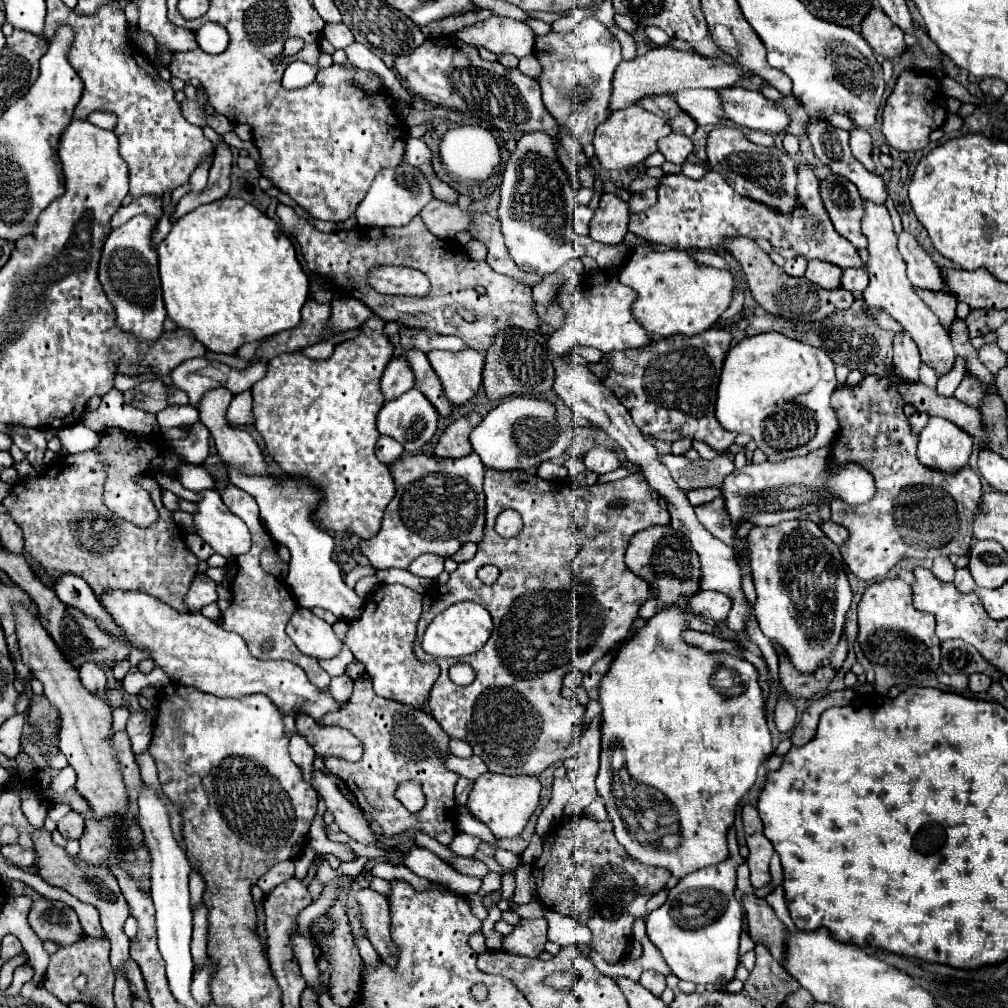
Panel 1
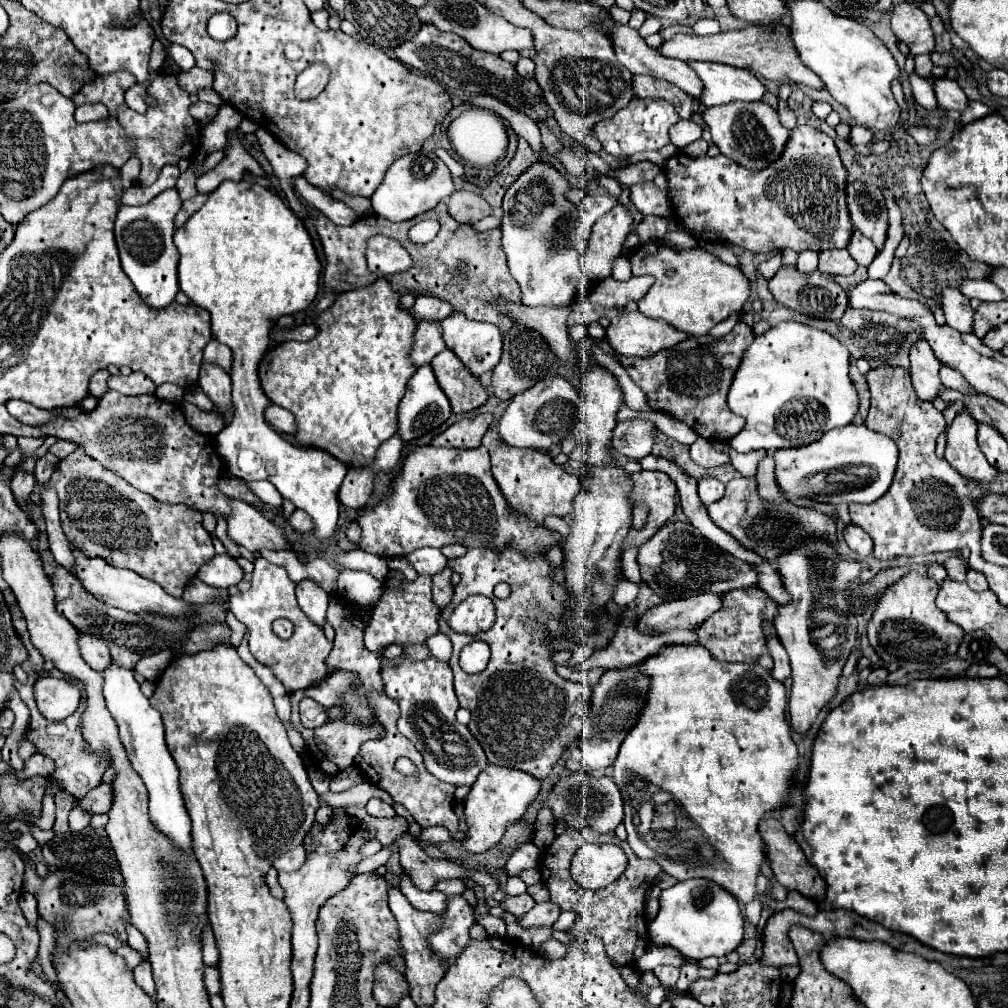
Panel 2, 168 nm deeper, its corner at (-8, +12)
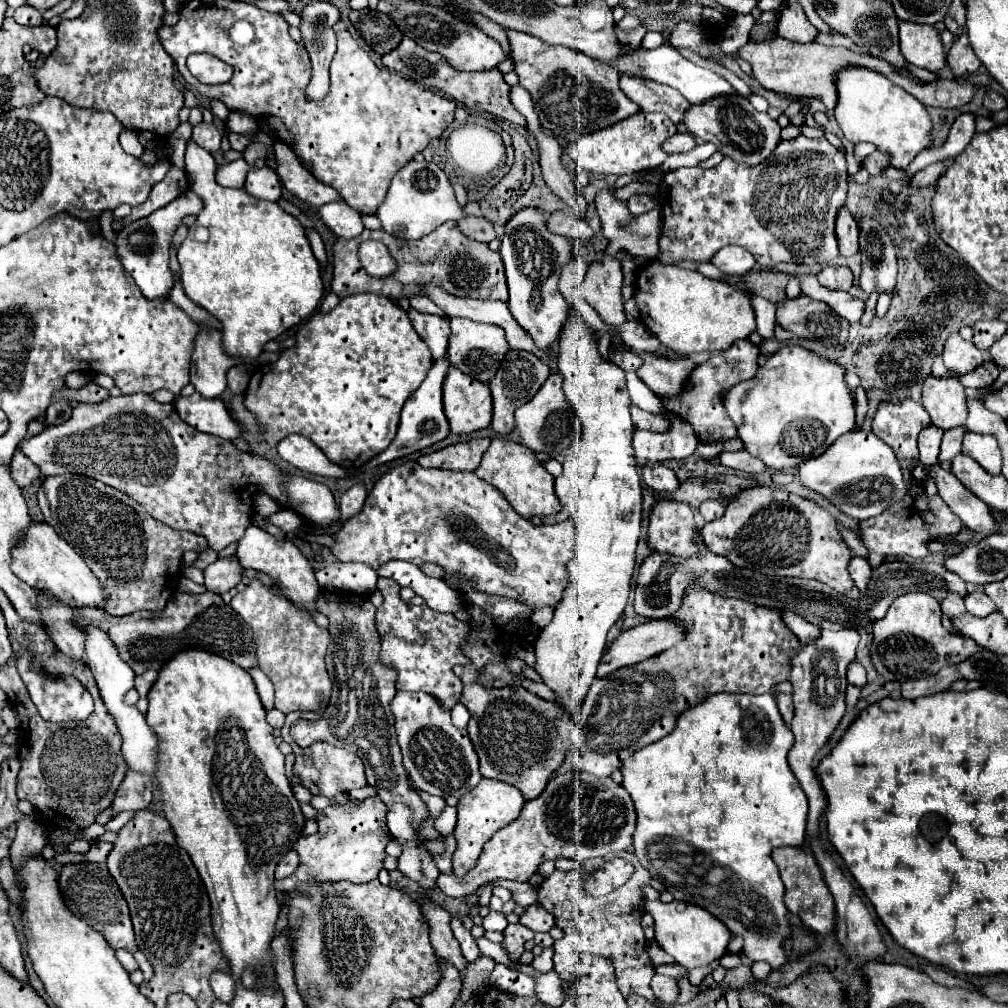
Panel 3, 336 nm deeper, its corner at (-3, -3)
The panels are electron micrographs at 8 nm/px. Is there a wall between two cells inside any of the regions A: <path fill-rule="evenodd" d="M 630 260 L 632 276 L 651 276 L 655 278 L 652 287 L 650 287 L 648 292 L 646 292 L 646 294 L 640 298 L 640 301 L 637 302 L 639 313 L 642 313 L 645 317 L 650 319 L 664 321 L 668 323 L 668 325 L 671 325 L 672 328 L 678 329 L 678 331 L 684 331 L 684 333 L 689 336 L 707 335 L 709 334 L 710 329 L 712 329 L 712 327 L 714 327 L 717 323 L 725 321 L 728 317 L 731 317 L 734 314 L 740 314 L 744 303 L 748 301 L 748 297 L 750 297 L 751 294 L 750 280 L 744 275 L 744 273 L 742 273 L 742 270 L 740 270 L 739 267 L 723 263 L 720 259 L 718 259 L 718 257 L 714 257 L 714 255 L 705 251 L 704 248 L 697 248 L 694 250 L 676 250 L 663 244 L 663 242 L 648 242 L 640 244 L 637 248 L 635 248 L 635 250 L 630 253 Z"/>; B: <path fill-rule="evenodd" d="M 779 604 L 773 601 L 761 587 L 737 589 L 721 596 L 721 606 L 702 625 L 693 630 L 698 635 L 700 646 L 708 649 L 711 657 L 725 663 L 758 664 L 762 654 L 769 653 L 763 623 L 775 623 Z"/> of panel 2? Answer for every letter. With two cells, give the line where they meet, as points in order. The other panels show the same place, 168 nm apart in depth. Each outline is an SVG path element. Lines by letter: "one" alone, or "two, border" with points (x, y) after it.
A: one
B: one

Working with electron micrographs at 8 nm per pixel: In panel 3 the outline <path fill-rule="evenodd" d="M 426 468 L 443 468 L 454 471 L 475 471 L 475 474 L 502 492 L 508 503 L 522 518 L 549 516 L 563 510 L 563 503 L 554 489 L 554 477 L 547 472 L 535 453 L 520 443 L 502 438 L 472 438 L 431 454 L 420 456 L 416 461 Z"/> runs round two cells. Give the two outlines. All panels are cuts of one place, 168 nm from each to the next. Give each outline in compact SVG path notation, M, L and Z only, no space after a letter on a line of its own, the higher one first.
M472 438L467 442L459 442L453 446L431 452L431 454L420 456L416 462L426 468L475 471L490 443L490 438Z
M491 439L479 467L475 469L475 474L502 492L522 518L545 517L563 510L563 503L561 504L560 498L555 493L554 477L545 470L544 464L535 458L535 453L513 440Z

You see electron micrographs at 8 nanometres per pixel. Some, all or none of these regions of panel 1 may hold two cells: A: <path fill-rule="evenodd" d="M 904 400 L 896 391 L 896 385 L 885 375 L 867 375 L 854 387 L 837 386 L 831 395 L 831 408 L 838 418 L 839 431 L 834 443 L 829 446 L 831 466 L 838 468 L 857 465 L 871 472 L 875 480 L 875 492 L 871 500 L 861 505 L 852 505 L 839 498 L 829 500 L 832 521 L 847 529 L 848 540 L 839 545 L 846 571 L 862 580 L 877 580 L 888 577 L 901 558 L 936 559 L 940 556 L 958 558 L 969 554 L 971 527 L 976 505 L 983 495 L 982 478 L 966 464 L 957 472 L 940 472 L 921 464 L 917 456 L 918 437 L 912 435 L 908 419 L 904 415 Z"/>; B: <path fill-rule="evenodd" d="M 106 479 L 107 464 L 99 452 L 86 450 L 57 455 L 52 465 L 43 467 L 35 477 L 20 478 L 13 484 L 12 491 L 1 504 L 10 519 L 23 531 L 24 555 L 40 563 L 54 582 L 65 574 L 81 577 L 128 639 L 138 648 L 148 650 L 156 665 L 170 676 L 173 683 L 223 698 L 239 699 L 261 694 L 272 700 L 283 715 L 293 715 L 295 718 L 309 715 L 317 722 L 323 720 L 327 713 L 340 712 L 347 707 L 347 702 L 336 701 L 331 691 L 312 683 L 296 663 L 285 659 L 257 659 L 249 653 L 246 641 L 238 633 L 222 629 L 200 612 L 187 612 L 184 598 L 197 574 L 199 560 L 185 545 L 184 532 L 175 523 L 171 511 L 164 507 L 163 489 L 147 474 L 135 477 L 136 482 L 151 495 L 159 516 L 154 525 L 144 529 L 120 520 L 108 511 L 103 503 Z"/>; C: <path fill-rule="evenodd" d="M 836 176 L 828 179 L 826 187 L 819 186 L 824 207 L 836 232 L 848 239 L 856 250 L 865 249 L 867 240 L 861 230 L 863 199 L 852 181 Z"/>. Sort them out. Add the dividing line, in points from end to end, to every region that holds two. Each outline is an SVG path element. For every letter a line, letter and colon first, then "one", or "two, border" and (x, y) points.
A: one
B: two, border (100, 600), (109, 589), (139, 591), (154, 596), (178, 612), (186, 612)
C: one

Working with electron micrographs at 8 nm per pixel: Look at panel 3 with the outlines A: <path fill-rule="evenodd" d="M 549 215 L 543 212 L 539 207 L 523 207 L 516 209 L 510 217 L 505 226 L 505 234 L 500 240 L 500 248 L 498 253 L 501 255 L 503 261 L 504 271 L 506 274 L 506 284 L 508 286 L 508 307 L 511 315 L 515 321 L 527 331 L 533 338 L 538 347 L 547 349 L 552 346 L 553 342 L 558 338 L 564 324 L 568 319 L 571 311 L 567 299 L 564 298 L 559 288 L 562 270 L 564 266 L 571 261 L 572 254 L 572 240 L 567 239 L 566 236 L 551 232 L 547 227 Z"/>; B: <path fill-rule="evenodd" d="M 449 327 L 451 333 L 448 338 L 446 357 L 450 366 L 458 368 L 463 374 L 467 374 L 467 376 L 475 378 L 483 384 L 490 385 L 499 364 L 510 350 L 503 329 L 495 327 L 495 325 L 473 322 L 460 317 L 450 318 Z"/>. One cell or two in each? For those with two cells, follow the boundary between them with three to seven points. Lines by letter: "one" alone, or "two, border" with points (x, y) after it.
A: one
B: one

